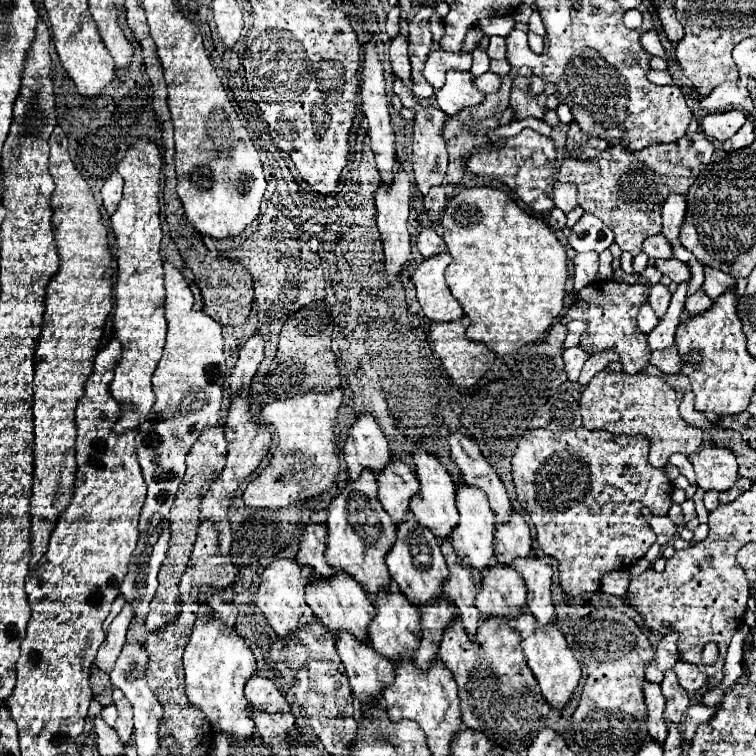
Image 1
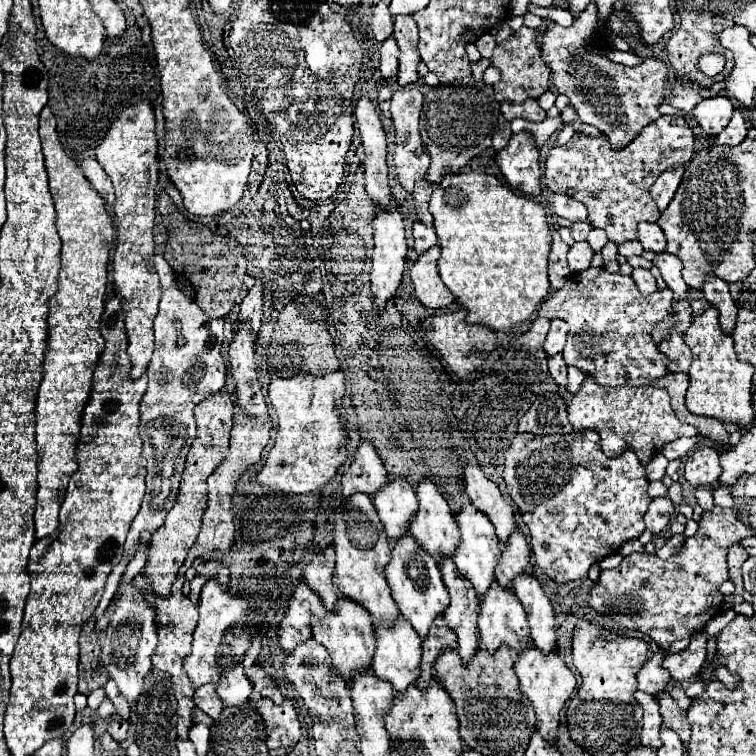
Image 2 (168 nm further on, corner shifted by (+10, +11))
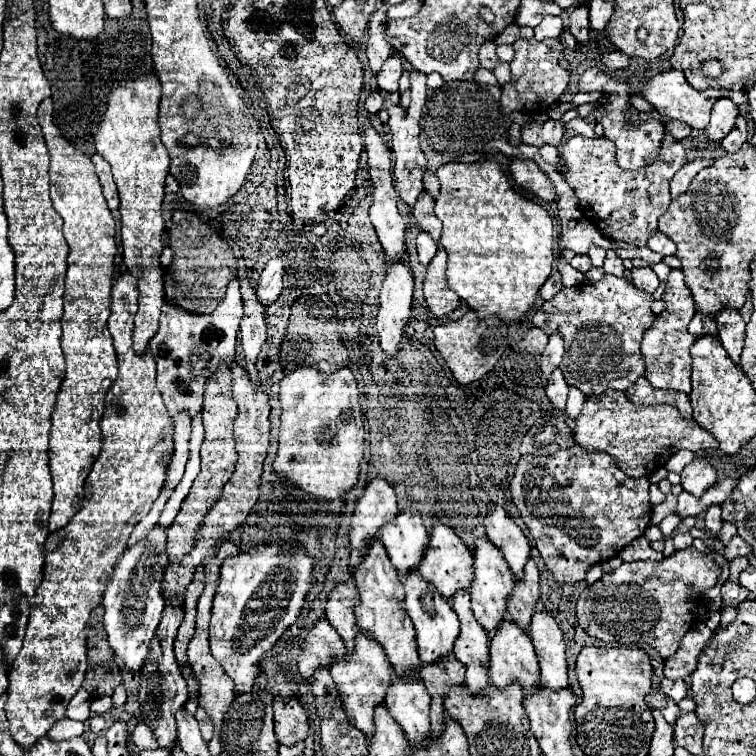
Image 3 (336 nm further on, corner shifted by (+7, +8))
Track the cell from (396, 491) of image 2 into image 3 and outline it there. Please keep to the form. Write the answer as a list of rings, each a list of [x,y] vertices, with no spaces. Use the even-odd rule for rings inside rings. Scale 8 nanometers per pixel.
[[[411,510],[397,514],[395,520],[385,524],[379,540],[385,546],[393,568],[397,568],[403,578],[419,568],[425,548],[429,546],[429,534],[423,526],[421,514]]]

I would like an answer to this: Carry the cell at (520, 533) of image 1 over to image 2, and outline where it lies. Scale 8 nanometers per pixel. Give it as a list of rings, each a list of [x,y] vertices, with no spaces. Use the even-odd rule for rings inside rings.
[[[516,529],[516,533],[510,535],[510,541],[502,545],[502,553],[496,569],[496,581],[502,587],[512,587],[514,577],[520,575],[528,567],[528,563],[530,563],[530,549],[526,537],[520,529]]]

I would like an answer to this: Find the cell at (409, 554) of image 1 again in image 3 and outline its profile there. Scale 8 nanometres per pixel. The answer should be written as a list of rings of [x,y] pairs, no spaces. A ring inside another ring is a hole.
[[[417,572],[407,574],[405,578],[405,604],[407,604],[407,614],[411,616],[415,630],[417,630],[417,646],[419,646],[419,656],[423,664],[435,664],[435,660],[443,660],[453,652],[453,644],[459,636],[459,620],[457,614],[453,612],[449,600],[445,600],[433,584],[425,582]]]

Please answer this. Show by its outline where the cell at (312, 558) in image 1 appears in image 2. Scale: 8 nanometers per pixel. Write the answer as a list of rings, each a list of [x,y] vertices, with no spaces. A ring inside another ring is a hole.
[[[324,547],[304,567],[304,581],[320,595],[328,611],[334,609],[336,599],[338,599],[334,593],[334,585],[332,585],[332,571],[334,571],[332,559],[334,559],[334,551],[330,547]]]

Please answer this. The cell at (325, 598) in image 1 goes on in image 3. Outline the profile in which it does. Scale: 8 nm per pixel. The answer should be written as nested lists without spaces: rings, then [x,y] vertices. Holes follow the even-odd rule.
[[[359,632],[353,654],[347,654],[343,660],[335,660],[329,668],[329,672],[337,684],[337,692],[343,702],[349,722],[357,730],[361,730],[365,734],[365,738],[373,736],[373,712],[375,712],[377,704],[385,702],[387,688],[389,688],[391,680],[395,678],[383,648],[379,644],[373,644],[371,638],[367,638],[363,632]]]

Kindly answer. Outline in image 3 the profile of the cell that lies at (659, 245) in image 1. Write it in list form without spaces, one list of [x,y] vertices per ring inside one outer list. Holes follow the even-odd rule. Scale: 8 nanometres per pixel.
[[[661,232],[653,234],[653,236],[649,238],[647,246],[649,246],[653,252],[659,252],[659,254],[663,254],[663,256],[671,256],[671,254],[677,252],[677,246],[673,244],[673,240],[669,240],[669,238],[667,238],[665,234],[661,234]]]

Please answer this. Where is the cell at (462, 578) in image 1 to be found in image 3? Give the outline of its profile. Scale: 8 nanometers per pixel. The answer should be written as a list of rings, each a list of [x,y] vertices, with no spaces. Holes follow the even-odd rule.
[[[457,592],[451,598],[451,608],[461,622],[461,634],[455,642],[453,654],[467,668],[465,686],[469,694],[481,696],[489,684],[489,638],[471,612],[469,592]]]

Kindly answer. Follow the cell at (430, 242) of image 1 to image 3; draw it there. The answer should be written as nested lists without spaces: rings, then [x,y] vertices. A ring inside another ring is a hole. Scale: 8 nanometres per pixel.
[[[421,232],[421,234],[417,236],[417,258],[419,258],[419,262],[421,262],[423,266],[427,266],[427,264],[433,260],[435,252],[437,252],[437,242],[435,242],[429,234]]]

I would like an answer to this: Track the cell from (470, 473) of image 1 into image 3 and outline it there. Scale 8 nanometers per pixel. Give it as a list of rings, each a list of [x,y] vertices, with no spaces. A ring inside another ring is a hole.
[[[493,506],[483,524],[487,528],[487,538],[501,550],[515,580],[521,580],[523,568],[531,556],[529,540],[525,538],[521,528],[513,522],[513,518],[507,516],[501,506]]]

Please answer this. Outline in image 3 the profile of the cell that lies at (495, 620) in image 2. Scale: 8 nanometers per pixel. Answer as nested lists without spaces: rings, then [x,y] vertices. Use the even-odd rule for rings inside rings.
[[[503,622],[497,636],[491,640],[491,666],[489,666],[491,682],[497,688],[507,688],[509,684],[517,682],[523,686],[525,694],[535,694],[535,688],[541,684],[539,680],[539,662],[535,656],[535,648],[531,638],[517,628],[513,622]]]

